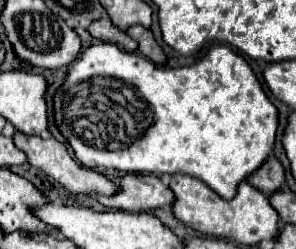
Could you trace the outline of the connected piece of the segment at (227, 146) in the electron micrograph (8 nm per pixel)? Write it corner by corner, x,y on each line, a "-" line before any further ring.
107,42
93,44
83,52
83,56
77,62
71,64
63,88
55,94
53,110
55,110
55,122
61,130
61,134
67,138
67,142
71,144
71,148
75,150
75,156
81,160
83,166
119,170
123,174
189,174
189,176
195,176
201,182
205,182
213,192
217,192
225,200
235,198
239,184
245,182
253,174
253,170
259,170
259,166
269,158
269,154
273,152
275,134
279,128
279,112
269,102
269,98
267,98
261,82
253,74
251,66
245,62
243,56
239,56
237,52
233,52
231,48
221,46
221,44
215,44
197,64
185,66
185,68
161,68
143,56
117,48
115,44
107,44

